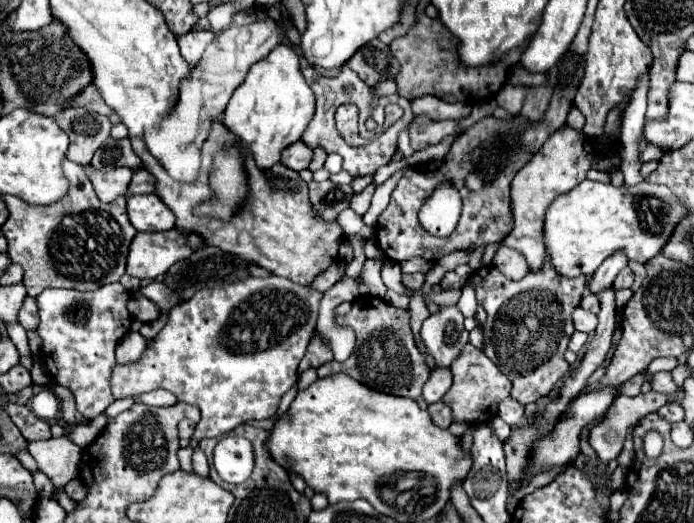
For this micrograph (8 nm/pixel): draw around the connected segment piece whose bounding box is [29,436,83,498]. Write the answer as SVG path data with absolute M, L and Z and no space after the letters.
M65 436L29 442L29 454L37 460L39 470L47 474L55 486L53 498L57 498L57 492L77 476L81 452L83 450Z

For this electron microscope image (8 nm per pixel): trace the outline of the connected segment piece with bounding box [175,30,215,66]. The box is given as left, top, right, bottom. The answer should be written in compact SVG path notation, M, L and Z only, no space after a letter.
M205 30L201 32L187 32L185 36L175 36L181 48L181 56L191 64L199 64L201 52L209 46L209 42L215 38L215 34L207 34Z

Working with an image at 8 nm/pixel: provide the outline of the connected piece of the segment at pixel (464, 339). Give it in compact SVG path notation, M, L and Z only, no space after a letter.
M439 306L439 312L431 314L421 328L421 338L429 350L429 354L435 358L435 364L439 368L447 368L461 352L461 348L469 342L469 332L463 326L463 314L457 306Z

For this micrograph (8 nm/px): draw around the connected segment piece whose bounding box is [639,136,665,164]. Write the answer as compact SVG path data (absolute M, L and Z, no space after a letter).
M645 136L639 144L641 144L641 152L643 152L643 164L653 162L653 160L661 160L661 156L665 154L665 152L659 152L659 148L655 148L655 144L647 144Z

